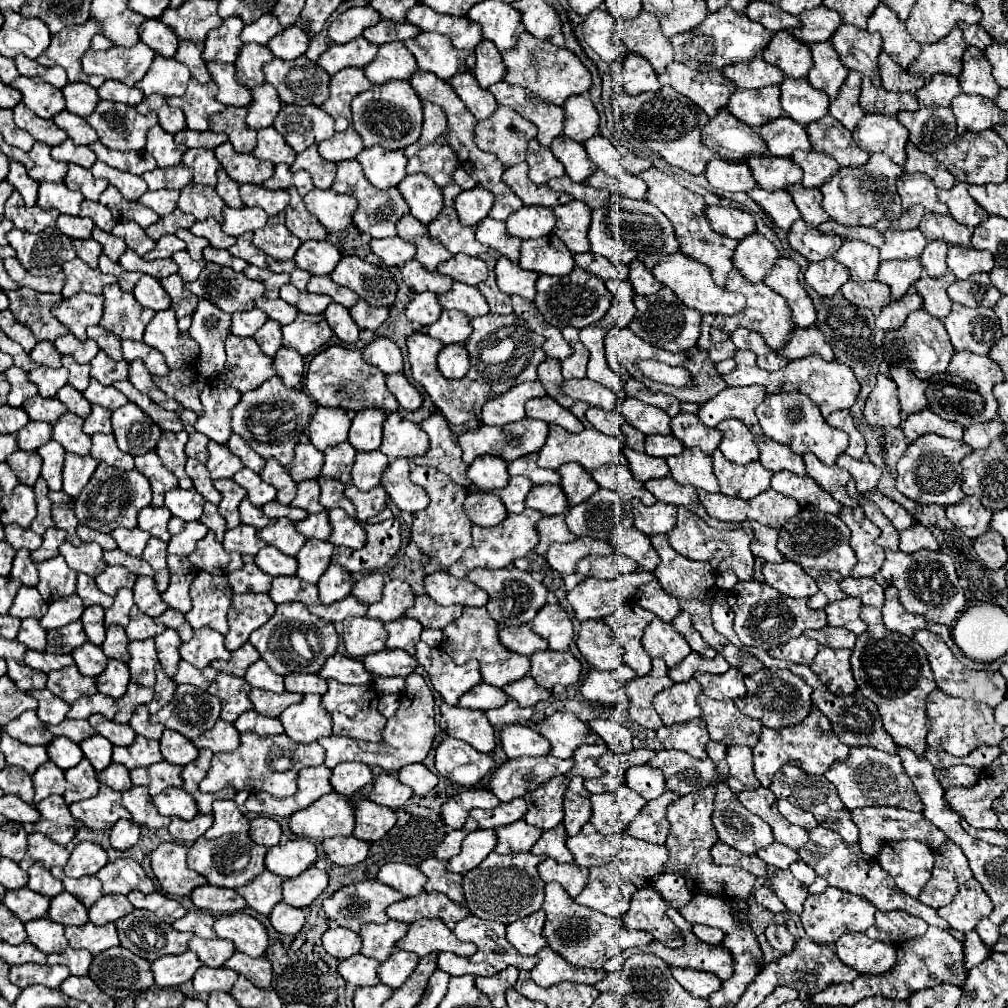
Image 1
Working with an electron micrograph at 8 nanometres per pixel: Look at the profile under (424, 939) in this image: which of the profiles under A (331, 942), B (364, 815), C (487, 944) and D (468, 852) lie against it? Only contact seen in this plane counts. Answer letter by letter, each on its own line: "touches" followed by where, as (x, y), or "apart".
A: apart
B: apart
C: touches (466, 940)
D: apart

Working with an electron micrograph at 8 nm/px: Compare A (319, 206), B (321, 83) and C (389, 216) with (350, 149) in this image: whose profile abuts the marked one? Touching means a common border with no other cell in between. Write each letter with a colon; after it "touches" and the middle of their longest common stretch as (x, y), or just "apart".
A: apart
B: apart
C: touches (345, 160)

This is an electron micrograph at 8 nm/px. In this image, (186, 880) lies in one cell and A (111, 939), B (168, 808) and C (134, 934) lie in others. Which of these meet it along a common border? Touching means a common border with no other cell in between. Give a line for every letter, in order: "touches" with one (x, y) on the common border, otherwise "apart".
A: apart
B: apart
C: apart

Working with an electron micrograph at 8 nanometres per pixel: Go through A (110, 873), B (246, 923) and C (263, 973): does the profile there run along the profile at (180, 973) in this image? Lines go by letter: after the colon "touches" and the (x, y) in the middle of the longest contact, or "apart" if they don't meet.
A: apart
B: apart
C: apart

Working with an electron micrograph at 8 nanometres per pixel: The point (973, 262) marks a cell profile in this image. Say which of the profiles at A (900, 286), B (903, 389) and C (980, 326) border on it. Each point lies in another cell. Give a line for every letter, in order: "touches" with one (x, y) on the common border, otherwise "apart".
A: apart
B: apart
C: apart

